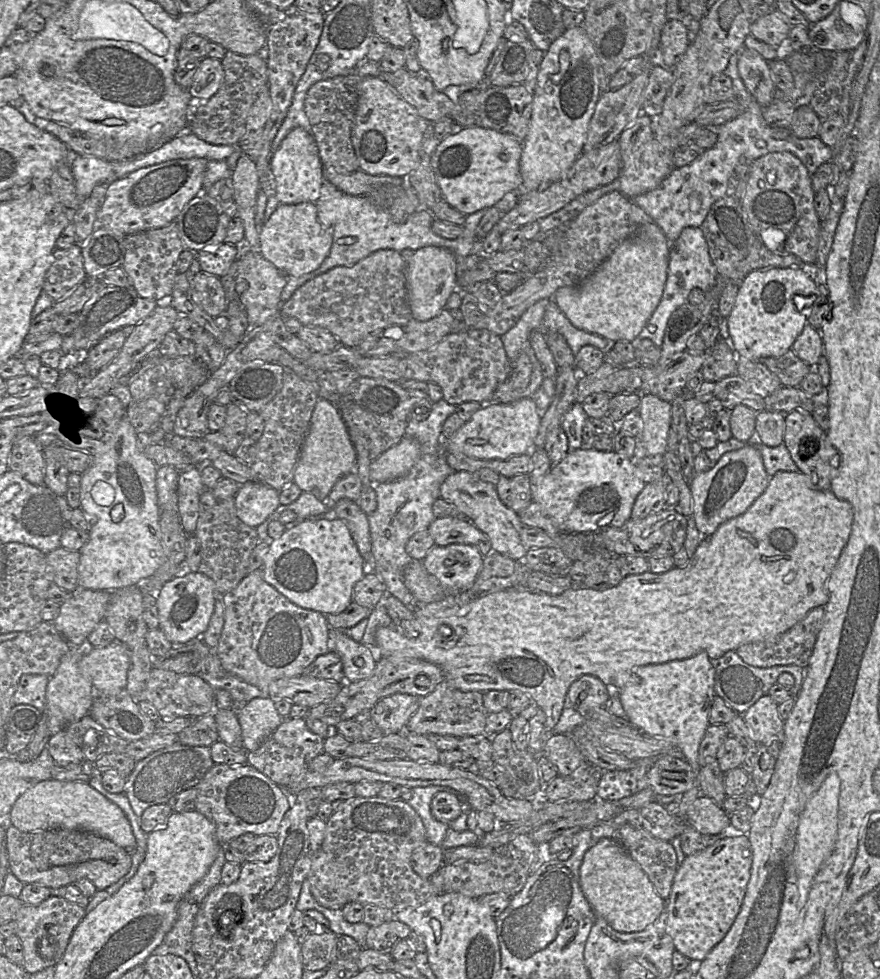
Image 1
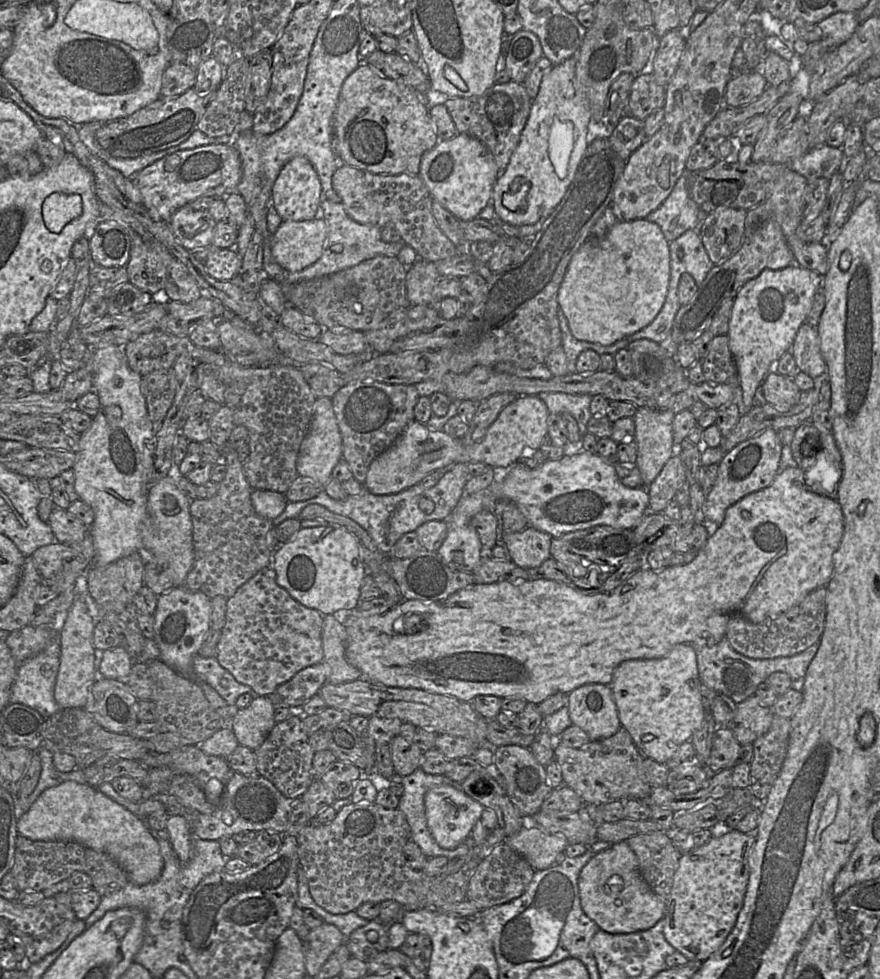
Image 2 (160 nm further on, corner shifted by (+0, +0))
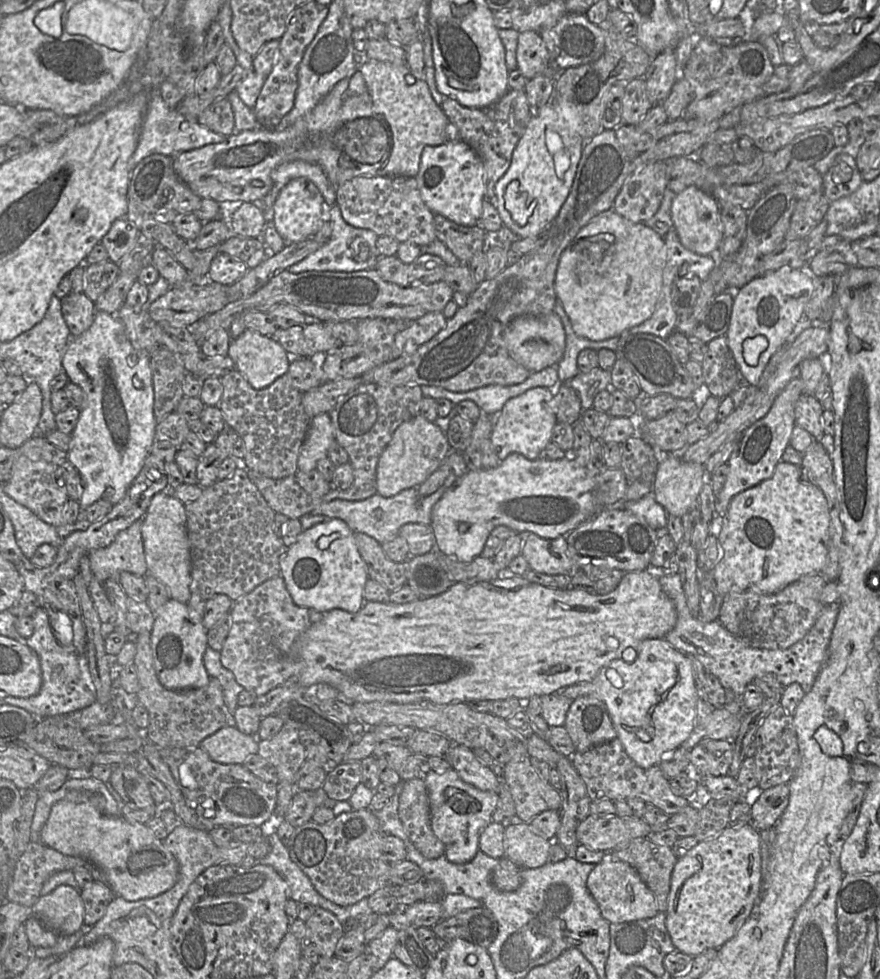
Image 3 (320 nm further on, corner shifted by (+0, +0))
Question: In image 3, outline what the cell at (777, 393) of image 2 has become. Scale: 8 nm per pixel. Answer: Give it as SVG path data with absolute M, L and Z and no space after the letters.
M803 393L795 405L795 423L808 431L817 441L825 435L823 429L824 408L814 396Z

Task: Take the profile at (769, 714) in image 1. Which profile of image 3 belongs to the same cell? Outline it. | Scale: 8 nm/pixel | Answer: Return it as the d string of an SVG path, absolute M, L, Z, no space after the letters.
M741 697L734 702L724 704L722 708L714 709L707 725L695 726L681 747L691 750L703 739L732 740L734 742L742 723L744 711L747 709L744 707Z

